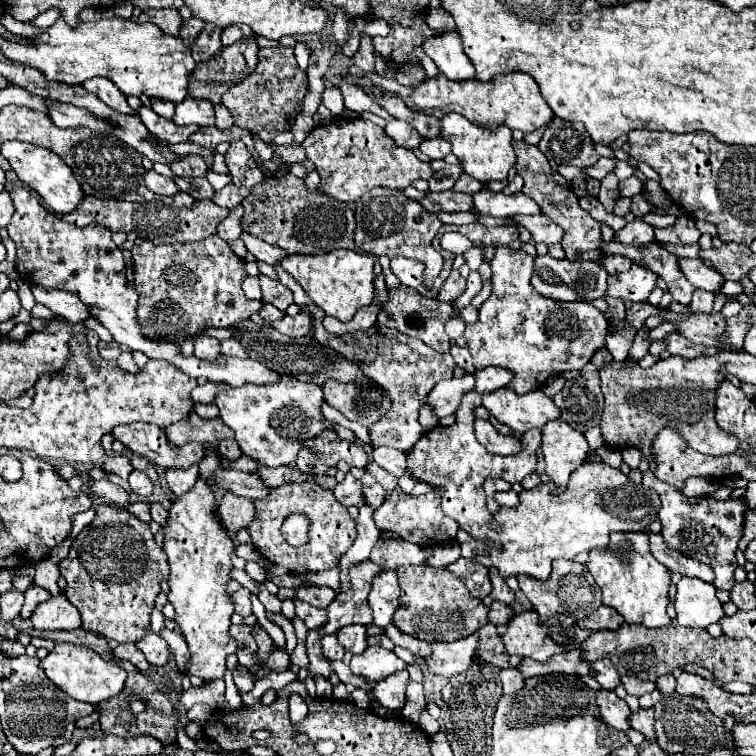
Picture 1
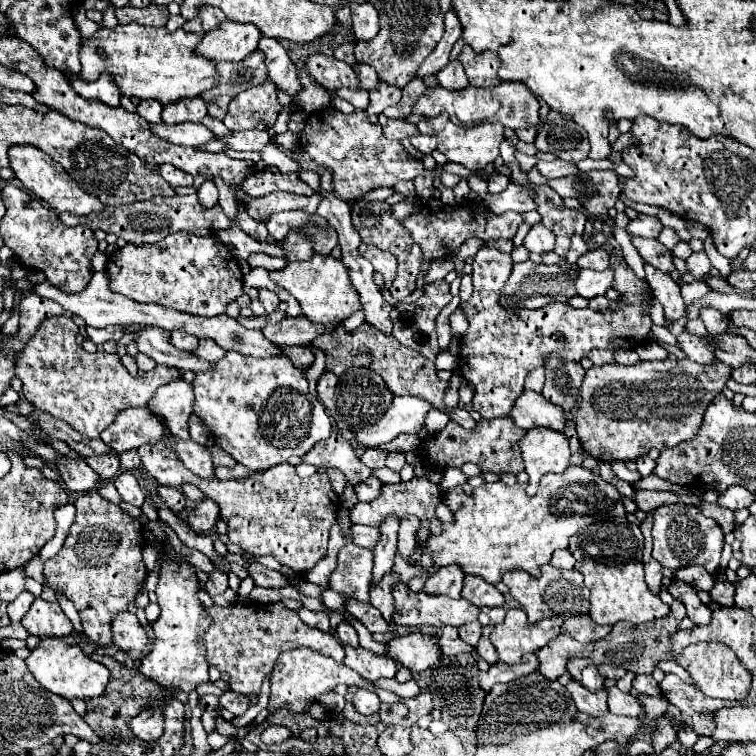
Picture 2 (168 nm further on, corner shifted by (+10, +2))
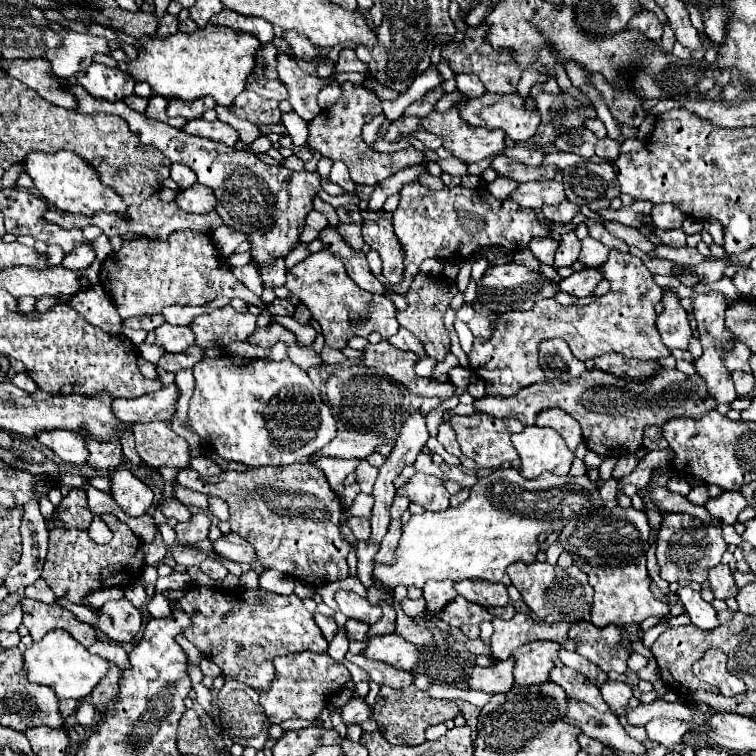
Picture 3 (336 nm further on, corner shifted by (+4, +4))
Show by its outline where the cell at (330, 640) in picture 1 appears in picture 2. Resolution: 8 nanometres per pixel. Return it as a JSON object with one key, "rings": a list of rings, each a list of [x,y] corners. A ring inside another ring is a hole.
{"rings":[[[248,601],[244,605],[232,603],[230,607],[212,605],[206,607],[206,611],[210,613],[212,621],[202,637],[202,643],[206,647],[204,657],[210,665],[218,667],[230,677],[230,689],[236,693],[258,697],[268,671],[272,671],[272,663],[286,649],[308,647],[312,651],[332,657],[334,661],[344,661],[344,649],[332,635],[322,633],[316,627],[308,627],[306,623],[302,623],[296,611],[290,611],[282,603],[262,605]]]}

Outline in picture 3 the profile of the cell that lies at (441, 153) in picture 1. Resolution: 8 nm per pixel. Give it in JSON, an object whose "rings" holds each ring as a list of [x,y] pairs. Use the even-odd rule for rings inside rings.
{"rings":[[[416,131],[414,137],[418,141],[422,141],[426,149],[432,149],[432,151],[436,151],[442,145],[442,139],[438,135],[434,135],[434,133],[428,133],[428,131]]]}

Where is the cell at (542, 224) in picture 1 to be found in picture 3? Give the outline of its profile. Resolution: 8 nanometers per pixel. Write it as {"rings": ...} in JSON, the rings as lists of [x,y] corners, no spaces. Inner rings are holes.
{"rings":[[[534,237],[534,241],[530,241],[530,251],[536,255],[536,259],[540,263],[552,265],[554,263],[554,253],[558,249],[558,241],[552,237]]]}

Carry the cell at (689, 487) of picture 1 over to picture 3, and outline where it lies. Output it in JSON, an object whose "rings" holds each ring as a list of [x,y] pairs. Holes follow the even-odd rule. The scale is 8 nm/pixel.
{"rings":[[[718,565],[714,569],[710,569],[708,573],[708,583],[710,583],[710,589],[714,591],[716,599],[728,599],[728,597],[736,597],[738,589],[734,585],[734,579],[732,579],[732,571],[728,569],[728,565]]]}

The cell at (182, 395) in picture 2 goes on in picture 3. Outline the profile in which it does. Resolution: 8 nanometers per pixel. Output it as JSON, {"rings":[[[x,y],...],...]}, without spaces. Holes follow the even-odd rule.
{"rings":[[[176,383],[148,393],[136,399],[114,399],[112,409],[118,419],[126,423],[150,423],[150,421],[170,421],[178,403],[178,387]]]}

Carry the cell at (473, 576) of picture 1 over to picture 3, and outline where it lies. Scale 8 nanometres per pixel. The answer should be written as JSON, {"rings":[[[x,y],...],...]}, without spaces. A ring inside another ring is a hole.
{"rings":[[[428,581],[424,585],[424,599],[428,609],[438,611],[440,607],[444,607],[448,601],[452,601],[458,595],[458,591],[454,589],[454,581]]]}

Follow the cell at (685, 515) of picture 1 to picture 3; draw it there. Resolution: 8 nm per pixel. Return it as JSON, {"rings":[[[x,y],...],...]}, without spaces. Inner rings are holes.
{"rings":[[[668,513],[660,523],[658,541],[656,541],[660,577],[666,579],[668,583],[682,581],[682,579],[704,583],[708,577],[708,571],[720,563],[726,549],[728,545],[722,539],[720,527],[704,525],[700,519],[686,513]]]}

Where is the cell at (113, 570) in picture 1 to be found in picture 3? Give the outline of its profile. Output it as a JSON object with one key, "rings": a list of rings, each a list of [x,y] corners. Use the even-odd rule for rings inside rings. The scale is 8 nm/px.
{"rings":[[[70,489],[58,507],[54,527],[50,529],[48,555],[46,555],[42,579],[50,585],[56,597],[64,597],[72,603],[80,603],[88,607],[94,615],[98,615],[98,609],[90,607],[86,603],[86,597],[104,587],[128,587],[140,581],[146,563],[144,563],[142,541],[132,533],[132,529],[126,523],[116,519],[116,515],[102,515],[102,519],[114,533],[114,539],[108,545],[98,545],[88,537],[88,527],[92,519],[94,515],[86,503],[86,491]]]}

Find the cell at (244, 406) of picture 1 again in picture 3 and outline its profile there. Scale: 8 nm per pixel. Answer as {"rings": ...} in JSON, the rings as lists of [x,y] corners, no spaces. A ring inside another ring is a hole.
{"rings":[[[232,355],[204,359],[194,365],[194,379],[194,395],[188,409],[190,427],[228,461],[244,463],[248,467],[308,461],[318,449],[322,449],[322,445],[334,439],[334,433],[338,433],[336,419],[322,401],[320,391],[314,387],[308,373],[298,369],[298,365],[294,365],[290,359],[268,361]]]}

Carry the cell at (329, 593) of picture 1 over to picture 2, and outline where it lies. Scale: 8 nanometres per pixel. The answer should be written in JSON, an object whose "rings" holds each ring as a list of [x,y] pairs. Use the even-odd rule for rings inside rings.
{"rings":[[[244,559],[244,561],[246,561],[248,575],[254,579],[256,585],[260,585],[260,587],[284,587],[284,585],[288,585],[282,573],[278,573],[274,569],[268,569],[254,559]]]}

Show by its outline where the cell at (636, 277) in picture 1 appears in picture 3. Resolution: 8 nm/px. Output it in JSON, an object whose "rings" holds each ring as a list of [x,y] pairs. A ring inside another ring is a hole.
{"rings":[[[582,269],[582,271],[574,271],[570,277],[560,281],[560,289],[564,293],[572,293],[576,297],[588,297],[592,295],[592,291],[596,289],[596,285],[602,281],[602,271],[598,269]]]}

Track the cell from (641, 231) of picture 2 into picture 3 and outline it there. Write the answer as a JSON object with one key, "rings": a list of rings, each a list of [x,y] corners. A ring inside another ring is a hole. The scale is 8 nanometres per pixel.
{"rings":[[[656,205],[652,209],[652,223],[658,229],[678,229],[684,219],[686,215],[674,205]]]}

